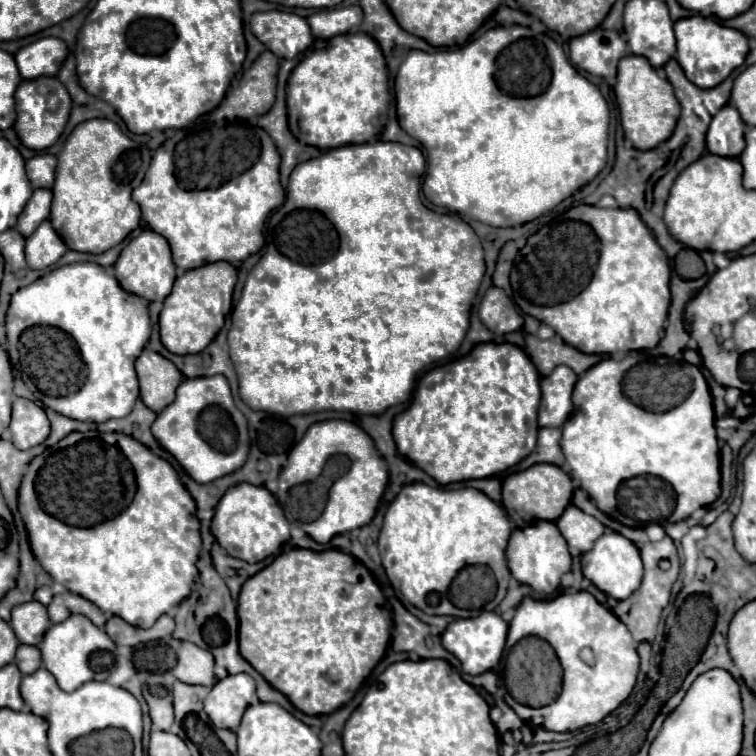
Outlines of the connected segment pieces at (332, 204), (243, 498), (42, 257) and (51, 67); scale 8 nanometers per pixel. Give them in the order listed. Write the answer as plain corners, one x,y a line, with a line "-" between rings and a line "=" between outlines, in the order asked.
374,141
362,145
344,145
322,153
316,159
296,165
288,181
288,193
282,207
278,207
266,223
266,253
250,271
242,289
242,297
232,311
232,329
228,333
230,359
238,373
240,397
254,411
266,411
280,417
292,417
314,411
350,411
358,415
380,415
392,405
406,403
412,397
418,373
428,365
454,353
470,325
470,307
484,277
484,251
474,229
454,213
434,213
418,197
418,185
424,177
426,161
420,149
=
240,483
230,487
220,499
212,519
212,535
228,555
248,563
258,563
280,553
280,547
290,539
290,525
276,497
266,487
=
44,221
28,239
26,239
26,263
30,269
46,269
54,265
64,253
66,245
62,239
50,229
50,221
=
42,37
42,39
22,47
14,55
14,59
16,59
16,65
18,65
18,71
20,71
22,79
36,79
36,77
42,77
42,75
54,77
58,73
60,65
64,63
64,59
66,59
66,53
68,53
68,49
66,49
66,43
62,39
58,39
58,37

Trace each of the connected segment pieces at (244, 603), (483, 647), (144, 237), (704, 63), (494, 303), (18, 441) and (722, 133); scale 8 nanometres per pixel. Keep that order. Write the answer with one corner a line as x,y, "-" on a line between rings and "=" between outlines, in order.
292,549
288,553
278,555
268,567
264,567
260,573
250,577
240,591
238,599
238,619
240,619
240,653
242,657
280,693
284,693
290,703
300,709
306,715
328,715
342,707
346,701
354,697
360,686
371,674
374,667
385,657
386,651
391,643
392,617
390,617
390,607
387,607
386,598
381,587
376,582
371,572
358,559
352,555
346,555
338,549
328,549
328,551
308,551
308,549
=
482,611
476,617
452,621
446,627
446,631
442,633
442,645
446,651
450,651
462,663
464,673
480,675
480,673
492,671
500,665
504,643
506,643
506,631
508,631
508,623
504,623
504,619
500,615
=
144,229
136,239
132,239
122,249
122,253
114,265
114,271
116,271
118,283
124,291
144,297
146,301
164,301
176,279
176,265
172,261
170,245
162,235
154,233
152,229
=
692,15
674,23
676,33
676,61
684,75
700,89
712,89
720,85
736,67
740,67
748,53
748,37
742,31
720,25
716,19
=
490,287
480,303
480,321
496,335
506,335
512,331
520,331
522,329
522,317
516,311
514,303
510,301
510,297
498,289
498,287
=
18,397
12,405
12,423
10,423
12,443
18,449
30,449
46,441
50,435
50,421
46,411
30,399
=
724,105
710,123
706,135
706,147
714,155
738,157
744,149
744,121
738,117
738,111
730,105

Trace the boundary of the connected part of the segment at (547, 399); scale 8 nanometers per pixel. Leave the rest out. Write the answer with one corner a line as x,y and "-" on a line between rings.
556,367
548,377
542,379
542,399
538,407
540,427
562,427
572,413
572,389
578,375
570,367

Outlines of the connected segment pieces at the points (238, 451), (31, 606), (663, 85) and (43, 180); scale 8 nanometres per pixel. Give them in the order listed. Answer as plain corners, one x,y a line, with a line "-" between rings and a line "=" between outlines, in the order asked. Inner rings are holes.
224,375
184,379
176,391
176,399
158,413
152,433
196,483
210,483
238,471
250,451
248,419
234,405
=
30,601
26,605
18,605
12,609
12,621
10,621
16,637
24,645
38,645
50,627
48,611
42,603
=
638,55
622,57
622,61
618,63
618,83
614,87
614,93
620,107
620,123
624,127
626,137
632,141
636,149
640,151
654,149
658,143
670,137
680,115
680,105
670,81
658,77
658,73
644,57
=
42,153
34,155
26,161
26,175
32,185
32,189
50,189
54,185
54,169
56,169
56,157

